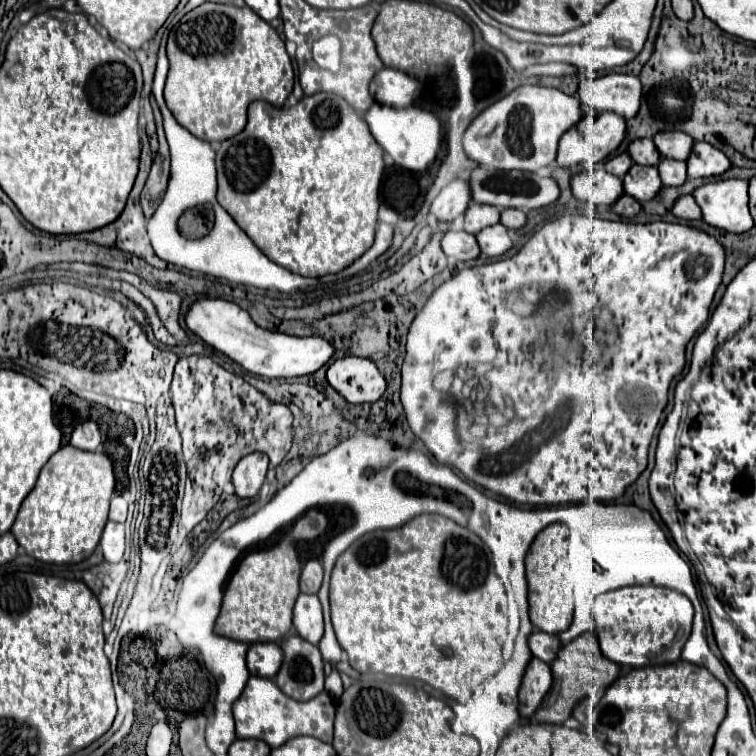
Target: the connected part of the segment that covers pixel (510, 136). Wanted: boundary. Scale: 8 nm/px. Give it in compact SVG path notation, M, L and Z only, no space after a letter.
M521 85L503 99L489 105L471 121L463 135L463 149L467 157L479 165L489 165L501 171L537 171L555 161L559 137L581 117L581 103L563 91L541 85Z

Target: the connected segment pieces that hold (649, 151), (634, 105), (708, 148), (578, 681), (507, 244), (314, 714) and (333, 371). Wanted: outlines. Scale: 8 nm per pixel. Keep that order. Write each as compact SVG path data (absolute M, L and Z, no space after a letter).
M637 139L629 143L629 155L639 165L657 165L659 151L651 139Z
M609 73L599 79L579 77L579 97L591 109L603 113L613 111L623 119L633 117L641 103L641 81L635 75Z
M705 141L693 143L691 155L687 159L687 177L691 177L691 179L713 177L713 175L721 175L729 167L731 167L731 163L723 151L715 149L713 145L709 145Z
M583 633L577 639L573 639L571 643L561 645L557 659L551 663L551 673L553 673L553 687L547 695L547 699L541 703L541 707L535 713L535 721L541 723L563 723L573 707L587 695L603 695L605 687L609 687L609 683L613 683L613 679L617 679L617 675L621 673L621 665L609 661L601 649L599 649L599 641L597 641L597 633Z
M501 223L485 227L481 233L475 235L475 239L483 257L501 257L513 245L513 241L507 235L507 229Z
M249 677L243 693L233 703L235 731L239 739L261 739L269 747L279 747L287 739L297 735L311 735L325 743L331 743L335 709L337 709L335 701L327 691L317 695L317 699L311 699L311 701L293 701L271 679Z
M341 357L327 367L329 385L349 403L373 403L385 393L385 379L373 361Z

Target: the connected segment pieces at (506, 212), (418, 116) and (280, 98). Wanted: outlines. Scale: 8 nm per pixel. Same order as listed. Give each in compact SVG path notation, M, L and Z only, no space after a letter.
M503 209L499 221L501 221L505 227L509 227L509 229L519 229L519 227L525 225L527 215L525 215L523 211L519 211L519 209Z
M373 103L365 113L363 113L365 123L369 125L371 135L375 141L383 147L393 157L393 163L409 169L409 171L425 171L429 163L433 163L439 143L441 143L441 125L439 119L421 107L391 107L385 103Z
M203 3L185 13L169 31L167 39L169 75L165 83L165 101L179 125L205 141L225 141L243 131L247 123L247 107L251 101L263 99L281 107L293 91L293 67L285 51L285 43L277 31L249 7Z

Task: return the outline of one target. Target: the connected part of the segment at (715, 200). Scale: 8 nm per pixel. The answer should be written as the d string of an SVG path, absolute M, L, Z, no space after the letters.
M715 179L697 187L693 195L709 225L731 233L745 233L753 227L745 179Z

